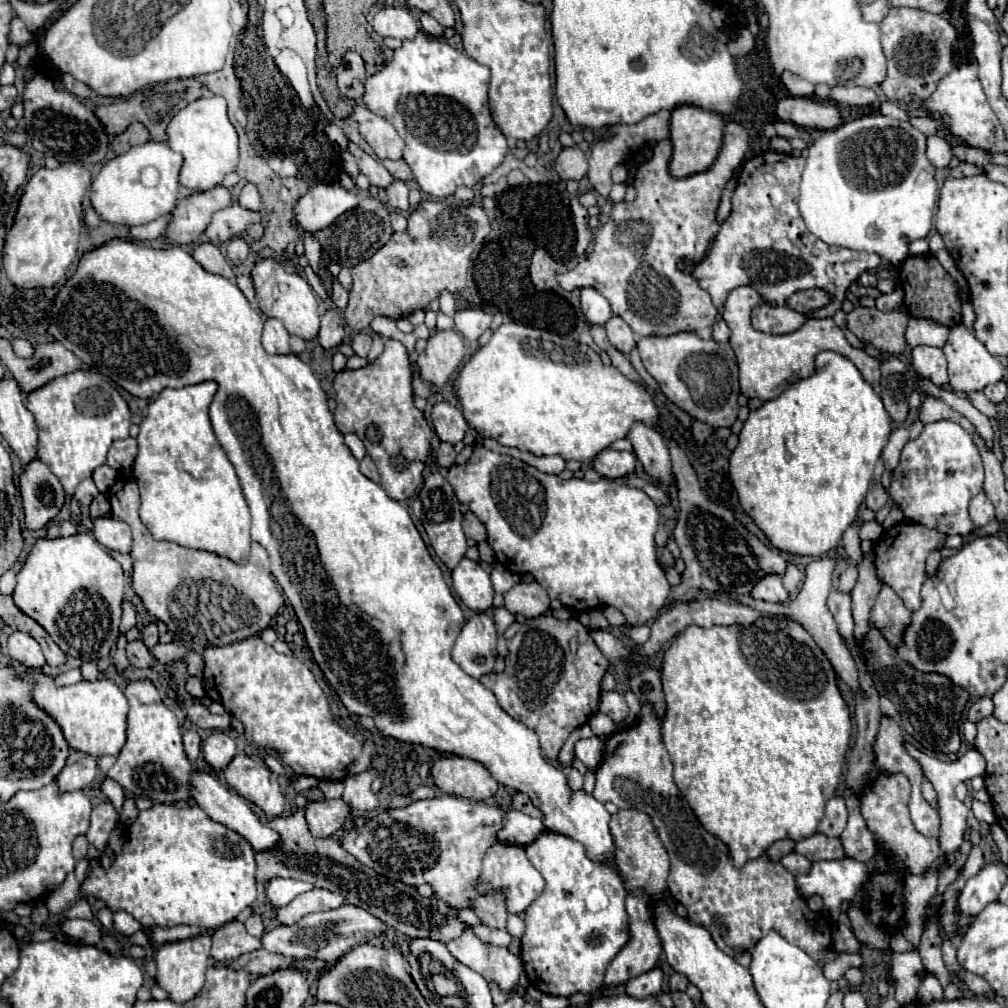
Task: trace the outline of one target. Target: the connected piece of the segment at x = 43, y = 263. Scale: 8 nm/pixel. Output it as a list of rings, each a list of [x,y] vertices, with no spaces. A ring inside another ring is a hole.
[[[74,162],[60,164],[54,170],[40,168],[32,176],[20,198],[18,214],[4,248],[4,270],[16,286],[54,286],[64,280],[68,266],[76,258],[82,230],[82,198],[90,184],[92,172]]]

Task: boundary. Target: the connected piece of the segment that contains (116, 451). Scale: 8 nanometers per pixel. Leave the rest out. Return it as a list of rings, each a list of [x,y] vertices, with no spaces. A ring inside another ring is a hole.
[[[134,438],[116,440],[108,452],[108,466],[114,470],[130,468],[136,460],[136,454],[138,454],[138,444]]]

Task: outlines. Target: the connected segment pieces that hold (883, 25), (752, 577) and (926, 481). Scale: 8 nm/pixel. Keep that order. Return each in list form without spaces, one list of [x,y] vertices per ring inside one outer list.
[[[892,8],[888,16],[880,22],[880,30],[884,56],[888,60],[888,76],[880,84],[886,98],[898,104],[912,98],[928,100],[936,90],[938,82],[954,70],[954,26],[936,14],[926,14],[922,10],[910,8]]]
[[[674,440],[666,442],[672,458],[672,472],[676,476],[678,488],[678,518],[674,526],[674,540],[680,546],[680,556],[686,562],[686,570],[682,574],[682,584],[678,590],[686,592],[690,588],[700,588],[708,592],[734,592],[748,594],[760,578],[766,574],[784,574],[786,558],[776,550],[760,542],[752,532],[748,532],[730,510],[710,502],[698,484],[696,472],[690,466],[688,456],[678,448]]]
[[[940,420],[926,424],[922,434],[904,446],[900,464],[892,476],[890,496],[898,502],[904,516],[916,524],[942,534],[968,536],[974,530],[968,504],[982,492],[982,482],[984,468],[970,434],[950,420]]]

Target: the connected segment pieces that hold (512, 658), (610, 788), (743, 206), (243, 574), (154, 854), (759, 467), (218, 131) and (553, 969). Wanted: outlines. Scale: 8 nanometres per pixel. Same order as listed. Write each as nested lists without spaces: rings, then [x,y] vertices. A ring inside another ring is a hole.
[[[534,618],[526,622],[514,622],[504,632],[510,650],[510,654],[506,656],[506,668],[500,674],[492,672],[482,676],[480,682],[488,690],[492,690],[506,714],[538,734],[542,756],[548,760],[556,760],[560,748],[566,742],[566,736],[570,736],[574,728],[584,726],[588,718],[596,712],[600,702],[600,682],[608,670],[608,660],[598,650],[590,634],[534,634],[534,626],[530,626],[530,622],[534,622]]]
[[[652,702],[642,704],[640,718],[634,726],[630,726],[626,730],[618,730],[608,738],[606,748],[604,748],[604,762],[596,770],[594,798],[602,804],[614,802],[620,810],[632,808],[632,810],[638,810],[638,812],[644,812],[650,816],[650,820],[670,856],[670,876],[668,876],[670,894],[676,896],[676,900],[680,900],[684,904],[684,908],[688,910],[690,922],[700,924],[702,928],[710,930],[712,940],[726,954],[744,952],[744,948],[752,948],[768,930],[776,930],[776,932],[786,932],[786,940],[790,940],[792,944],[806,950],[818,962],[828,962],[830,958],[836,956],[836,952],[832,948],[830,932],[812,934],[812,926],[808,920],[808,916],[812,912],[808,912],[806,900],[798,894],[794,876],[780,862],[772,862],[766,854],[762,854],[760,858],[746,862],[742,868],[736,868],[732,864],[728,846],[720,838],[712,836],[704,826],[700,826],[692,808],[688,806],[688,802],[684,800],[684,796],[680,794],[680,790],[676,788],[676,784],[672,780],[672,762],[662,744],[660,718],[656,716]]]
[[[764,152],[760,156],[746,160],[746,164],[738,174],[738,186],[732,196],[732,214],[722,224],[706,258],[700,260],[692,272],[698,284],[712,296],[712,302],[718,310],[724,306],[726,296],[734,286],[742,286],[742,284],[754,286],[762,296],[764,304],[752,310],[752,326],[766,334],[790,334],[796,332],[808,318],[834,316],[842,308],[848,286],[856,282],[856,278],[862,272],[880,266],[878,254],[828,246],[820,238],[808,232],[808,228],[800,218],[798,206],[794,204],[796,186],[804,166],[806,160],[802,156],[790,156],[782,152]],[[778,164],[784,164],[786,168],[780,174],[778,172],[774,174],[770,168]],[[770,174],[780,178],[784,184],[790,182],[788,196],[792,200],[786,206],[780,206],[776,202],[772,186],[768,182]],[[810,286],[828,290],[834,296],[834,302],[810,314],[800,314],[788,308],[786,304],[788,298],[794,292],[806,290]]]
[[[120,478],[110,488],[108,500],[112,504],[112,518],[126,522],[134,536],[134,544],[132,544],[132,552],[130,552],[132,562],[134,562],[132,588],[142,598],[148,614],[162,620],[168,626],[168,630],[176,634],[176,638],[180,638],[182,642],[196,646],[196,648],[226,646],[226,644],[256,636],[272,624],[272,618],[284,606],[284,598],[282,598],[280,588],[270,572],[270,560],[268,560],[268,554],[262,550],[262,546],[254,544],[252,558],[248,560],[248,564],[240,566],[240,564],[230,562],[228,558],[222,558],[222,556],[216,556],[216,554],[210,554],[204,550],[188,550],[174,542],[154,540],[138,516],[140,494],[138,494],[138,484],[132,478]]]
[[[154,804],[138,814],[128,826],[128,836],[122,852],[116,854],[110,868],[94,866],[86,872],[82,882],[82,894],[88,898],[100,898],[112,912],[124,910],[132,914],[144,926],[172,928],[180,924],[200,928],[220,928],[232,922],[244,908],[256,900],[256,858],[252,846],[226,826],[214,822],[200,806],[192,804],[178,808],[172,804]]]
[[[826,350],[826,352],[818,352],[816,354],[814,364],[816,364],[816,372],[812,376],[802,378],[796,384],[790,384],[778,398],[774,398],[770,402],[764,402],[758,410],[750,412],[750,416],[744,422],[744,428],[742,428],[742,432],[738,436],[740,442],[738,442],[736,450],[730,456],[730,478],[732,478],[732,484],[734,484],[736,492],[738,492],[742,508],[752,516],[756,526],[768,536],[768,540],[778,550],[784,550],[784,552],[790,552],[790,554],[800,554],[800,556],[824,556],[826,552],[836,548],[836,544],[842,538],[842,532],[854,522],[854,518],[858,514],[858,508],[860,508],[862,500],[866,498],[866,492],[872,486],[870,482],[872,482],[874,466],[876,466],[876,462],[878,462],[878,458],[880,458],[880,454],[882,454],[882,450],[888,444],[888,438],[892,434],[890,418],[888,418],[888,412],[884,410],[884,404],[882,404],[880,396],[862,378],[860,370],[854,366],[852,360],[848,360],[846,356],[842,356],[838,352]]]
[[[204,96],[198,102],[192,102],[184,110],[180,110],[172,118],[166,134],[170,148],[184,156],[180,184],[190,190],[204,192],[222,184],[224,176],[228,172],[234,172],[238,164],[238,132],[228,118],[226,100],[222,96]]]
[[[544,830],[532,844],[528,844],[526,856],[546,880],[544,892],[524,912],[526,930],[522,936],[520,958],[524,962],[526,976],[530,984],[544,994],[574,996],[576,992],[584,992],[592,996],[602,986],[608,964],[630,938],[624,908],[626,892],[622,886],[622,878],[616,870],[616,864],[592,860],[586,854],[586,846],[582,842],[576,842],[570,836],[556,834],[552,830]]]

